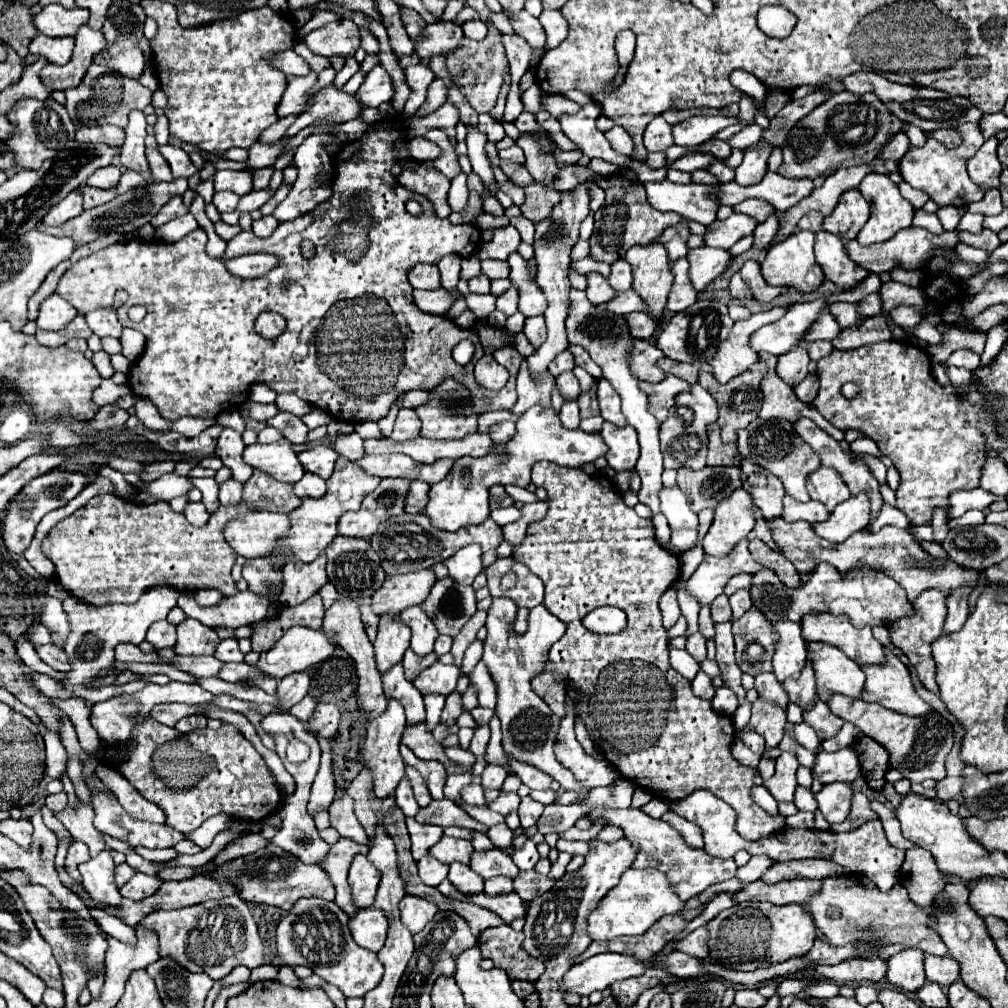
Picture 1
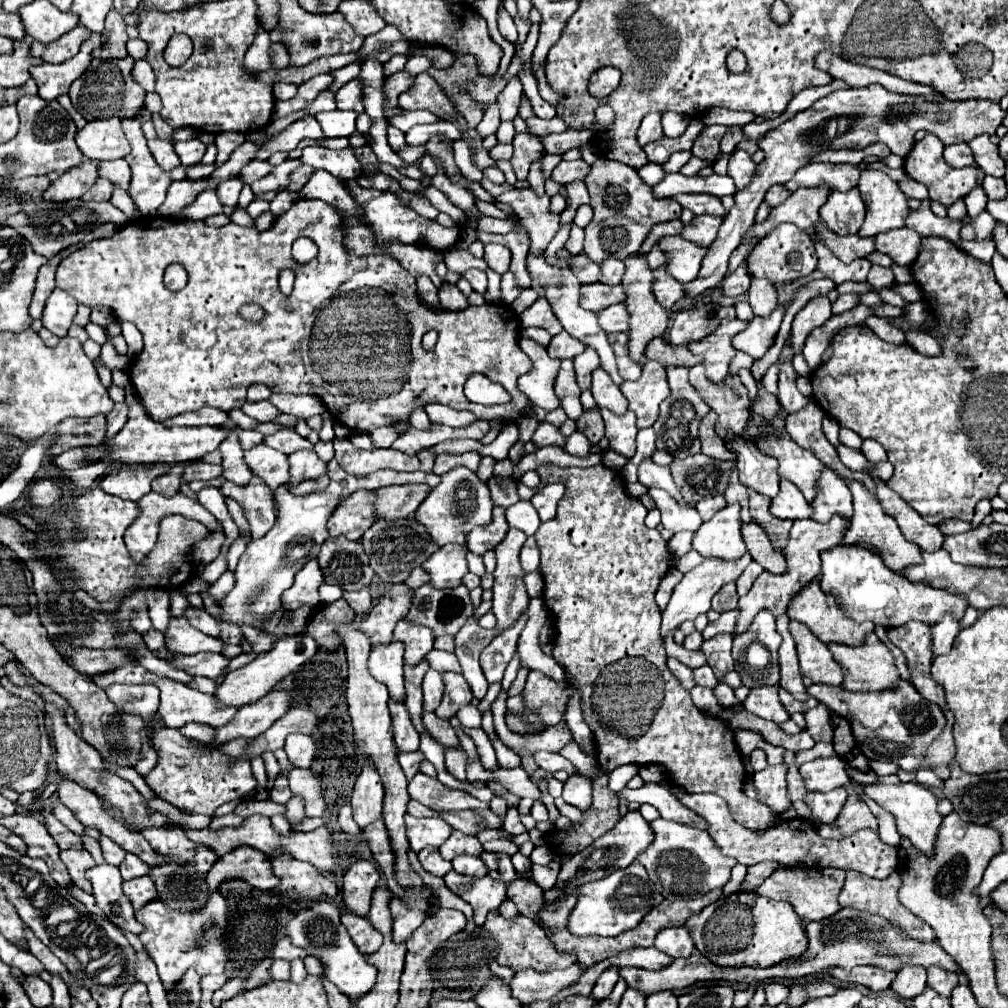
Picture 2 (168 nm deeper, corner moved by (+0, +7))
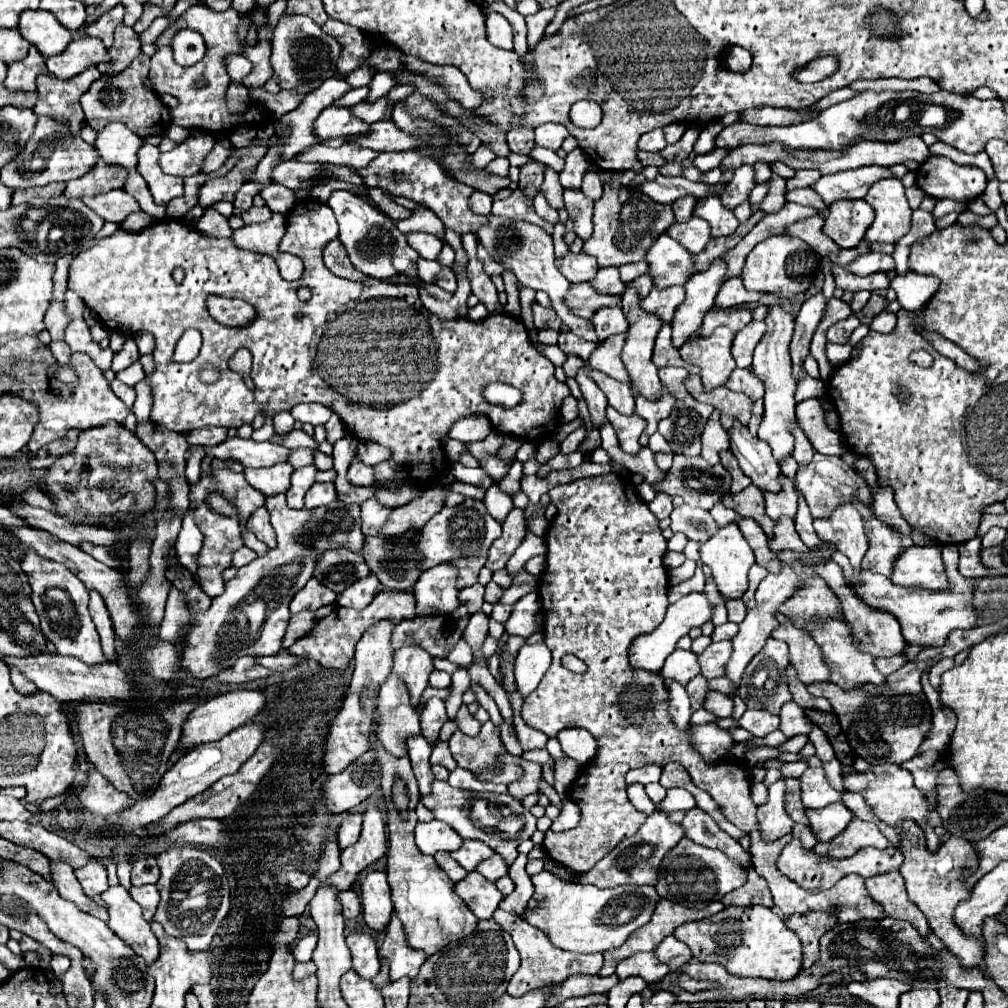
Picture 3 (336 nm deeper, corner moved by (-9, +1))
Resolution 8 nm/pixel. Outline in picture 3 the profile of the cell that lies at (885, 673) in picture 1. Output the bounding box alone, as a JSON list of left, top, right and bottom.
[807,620,885,690]

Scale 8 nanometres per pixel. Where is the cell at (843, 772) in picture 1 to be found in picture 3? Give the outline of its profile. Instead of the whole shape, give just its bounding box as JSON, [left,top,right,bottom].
[799,768,843,808]

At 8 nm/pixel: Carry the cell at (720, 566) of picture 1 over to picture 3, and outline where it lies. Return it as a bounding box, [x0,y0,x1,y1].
[629,592,711,672]

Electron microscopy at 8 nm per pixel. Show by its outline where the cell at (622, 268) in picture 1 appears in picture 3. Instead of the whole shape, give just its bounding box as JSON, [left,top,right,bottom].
[589,268,625,296]

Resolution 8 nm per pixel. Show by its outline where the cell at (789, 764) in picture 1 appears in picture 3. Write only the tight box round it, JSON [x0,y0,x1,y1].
[757,780,793,842]

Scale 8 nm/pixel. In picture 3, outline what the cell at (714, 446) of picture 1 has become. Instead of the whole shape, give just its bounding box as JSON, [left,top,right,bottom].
[701,410,729,464]

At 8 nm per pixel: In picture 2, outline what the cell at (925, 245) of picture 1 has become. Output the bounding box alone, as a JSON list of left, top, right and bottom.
[816,224,874,262]

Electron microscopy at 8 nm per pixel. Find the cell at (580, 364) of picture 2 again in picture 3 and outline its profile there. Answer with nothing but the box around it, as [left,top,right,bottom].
[575,366,607,428]

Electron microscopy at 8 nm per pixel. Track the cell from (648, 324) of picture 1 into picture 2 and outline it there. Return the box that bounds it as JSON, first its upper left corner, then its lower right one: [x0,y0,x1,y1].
[598,304,630,334]

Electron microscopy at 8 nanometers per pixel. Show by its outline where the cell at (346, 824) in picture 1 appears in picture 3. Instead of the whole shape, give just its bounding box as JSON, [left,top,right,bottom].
[339,814,361,848]

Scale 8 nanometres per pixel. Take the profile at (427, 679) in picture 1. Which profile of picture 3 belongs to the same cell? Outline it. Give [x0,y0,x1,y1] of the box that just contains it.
[421,698,449,746]

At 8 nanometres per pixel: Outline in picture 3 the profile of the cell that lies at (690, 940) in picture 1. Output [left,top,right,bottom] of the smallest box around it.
[653,936,691,972]

